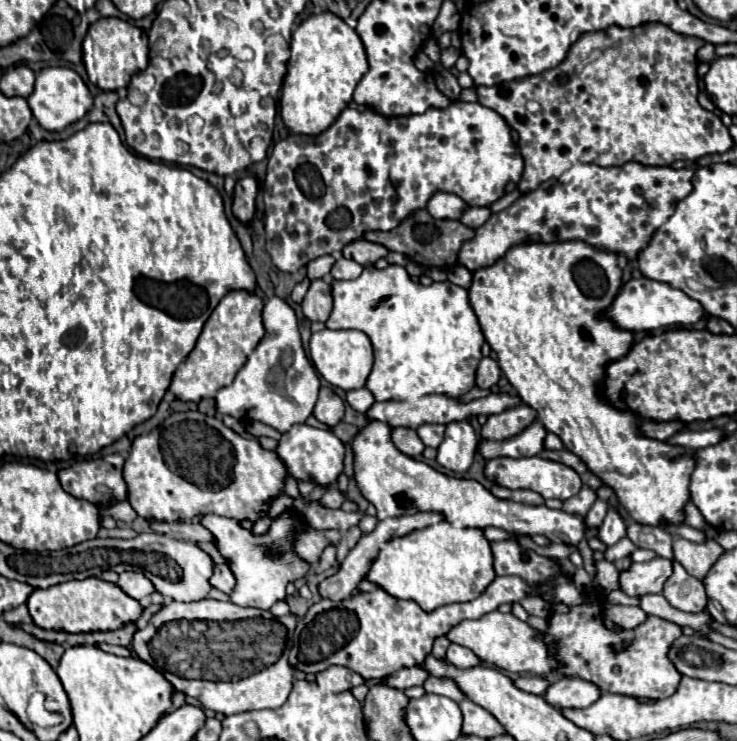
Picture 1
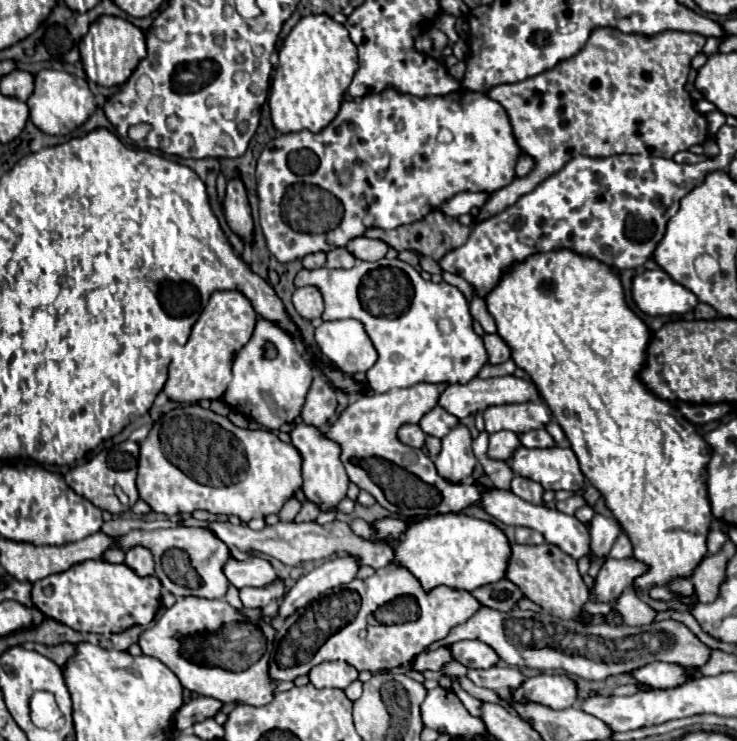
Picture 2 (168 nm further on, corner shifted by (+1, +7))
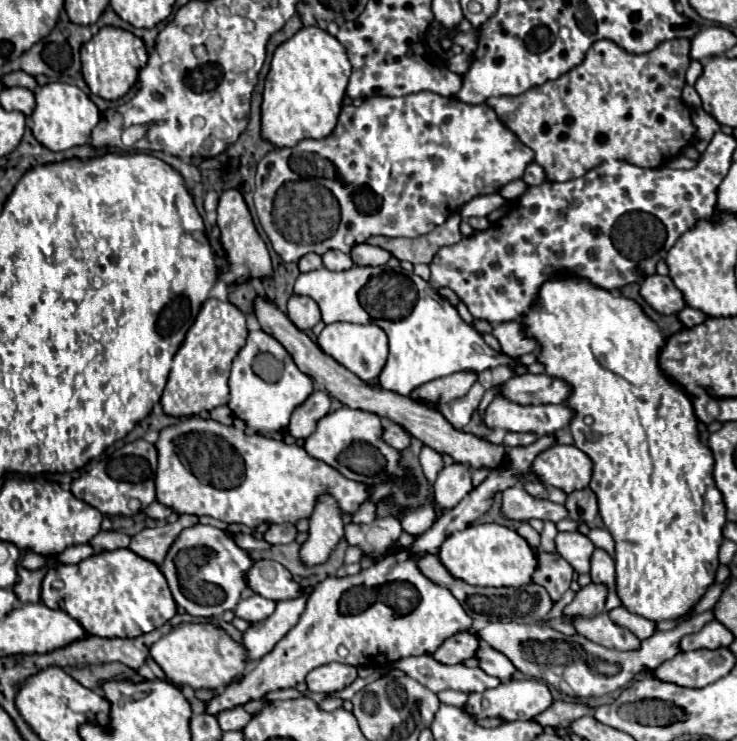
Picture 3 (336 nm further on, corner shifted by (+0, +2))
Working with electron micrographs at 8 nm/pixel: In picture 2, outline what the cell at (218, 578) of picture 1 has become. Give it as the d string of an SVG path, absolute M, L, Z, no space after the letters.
M250 556L244 562L238 562L236 558L230 558L224 564L224 574L228 578L228 582L236 588L244 588L244 586L266 586L272 580L278 578L276 570L270 566L270 562Z

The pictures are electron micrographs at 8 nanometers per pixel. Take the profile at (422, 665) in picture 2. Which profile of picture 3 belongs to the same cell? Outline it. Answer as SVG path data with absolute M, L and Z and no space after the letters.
M467 631L467 633L455 633L449 639L445 639L445 643L433 655L439 663L457 665L473 657L477 649L479 649L479 639L475 637L473 631Z

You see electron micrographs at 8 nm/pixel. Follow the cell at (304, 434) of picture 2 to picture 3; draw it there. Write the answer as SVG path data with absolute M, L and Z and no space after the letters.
M323 495L309 519L309 537L299 549L301 563L313 567L329 561L341 537L343 537L341 511L333 497Z

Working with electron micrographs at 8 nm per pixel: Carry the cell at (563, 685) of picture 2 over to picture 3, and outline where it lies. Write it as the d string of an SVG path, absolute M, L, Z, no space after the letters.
M511 679L507 683L501 683L495 689L487 689L483 693L469 693L465 709L471 713L471 717L485 719L485 717L499 717L503 721L529 721L535 715L543 713L553 703L553 697L545 683L535 679Z

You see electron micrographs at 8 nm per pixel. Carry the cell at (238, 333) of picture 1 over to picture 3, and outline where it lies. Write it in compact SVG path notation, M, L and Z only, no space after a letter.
M207 299L185 335L183 345L173 357L173 367L161 397L163 411L171 417L191 417L201 411L211 411L229 401L229 371L233 357L245 345L247 319L229 301Z

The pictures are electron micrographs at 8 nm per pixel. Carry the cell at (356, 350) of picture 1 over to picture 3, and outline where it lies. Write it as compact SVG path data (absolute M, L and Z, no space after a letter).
M331 323L317 337L317 345L323 353L333 357L337 363L355 373L361 381L371 383L379 377L387 361L387 335L377 325L357 325L357 323Z

